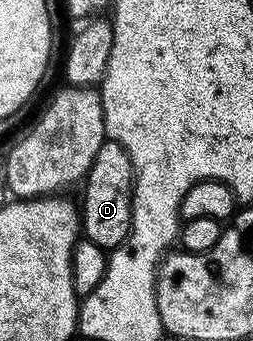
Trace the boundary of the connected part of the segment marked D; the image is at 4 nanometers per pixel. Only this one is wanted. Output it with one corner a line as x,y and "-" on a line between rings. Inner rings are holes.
106,141
95,153
91,169
83,180
85,196
79,199
79,227
84,238
95,245
112,249
125,242
133,216
133,166
131,157
119,144

